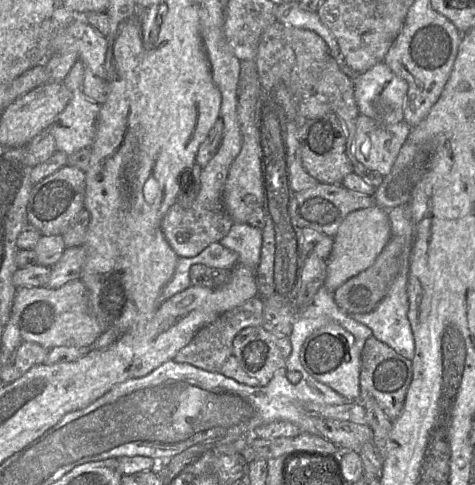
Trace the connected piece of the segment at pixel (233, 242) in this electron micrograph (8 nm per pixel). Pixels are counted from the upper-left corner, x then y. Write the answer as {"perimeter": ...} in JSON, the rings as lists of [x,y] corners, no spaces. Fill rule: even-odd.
{"perimeter":[[[234,223],[220,243],[238,255],[237,264],[256,271],[261,259],[262,230],[248,223]]]}

